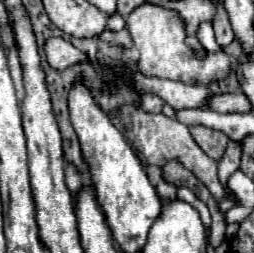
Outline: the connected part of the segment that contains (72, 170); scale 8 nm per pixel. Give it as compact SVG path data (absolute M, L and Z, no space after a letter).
M67 162L65 166L65 182L67 182L67 188L73 192L73 198L75 198L75 192L81 188L81 174L77 172L75 164Z

